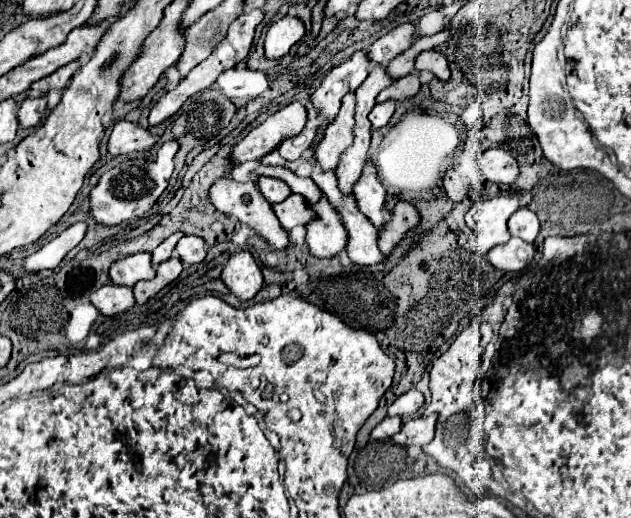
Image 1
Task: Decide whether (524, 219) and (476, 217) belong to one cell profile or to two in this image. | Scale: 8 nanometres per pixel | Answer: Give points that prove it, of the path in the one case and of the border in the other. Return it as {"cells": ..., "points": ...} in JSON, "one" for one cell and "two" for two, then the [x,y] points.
{"cells":"two","points":[[511,236],[507,228],[508,219],[513,214],[515,214],[515,212],[518,209],[521,209],[521,207]]}

